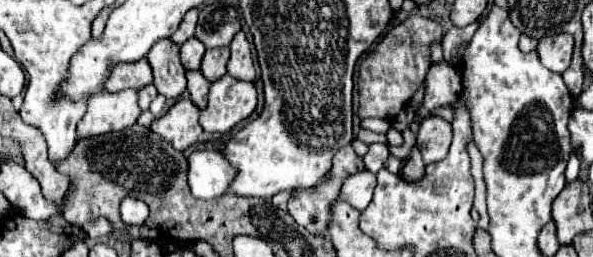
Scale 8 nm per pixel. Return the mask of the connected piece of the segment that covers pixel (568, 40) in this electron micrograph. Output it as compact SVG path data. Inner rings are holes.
M555 34L555 36L547 36L539 42L537 54L541 58L541 64L557 74L563 74L569 64L571 64L571 56L573 56L573 36L569 34Z

